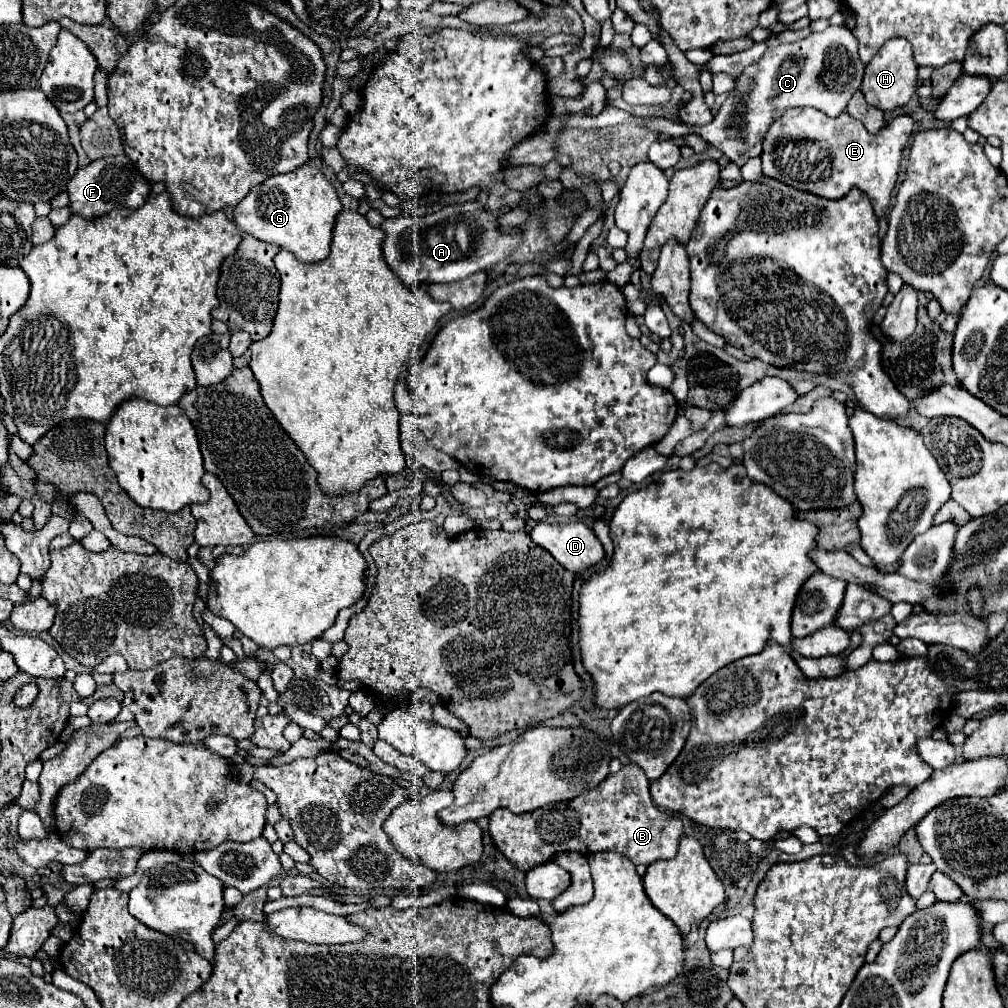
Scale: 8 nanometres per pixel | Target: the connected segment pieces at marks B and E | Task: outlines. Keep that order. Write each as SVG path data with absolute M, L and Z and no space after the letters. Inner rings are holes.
M631 763L621 767L619 773L609 775L593 791L571 801L553 803L523 815L497 809L489 817L489 833L495 847L511 865L517 865L519 871L529 871L535 865L547 863L563 851L577 851L581 855L615 851L631 859L635 865L651 865L653 861L677 855L677 845L683 837L683 823L677 815L653 805L647 775Z
M813 107L789 109L781 119L777 119L771 125L765 137L763 155L761 155L763 173L799 191L807 191L825 199L841 199L853 187L859 187L871 199L875 215L881 219L889 211L891 193L899 175L901 155L911 133L913 133L913 119L907 115L893 119L883 129L883 133L871 135L867 133L861 121L853 119L847 113L841 113L839 117L831 119ZM791 139L805 141L805 143L795 143L799 145L799 153L775 151L775 145L779 145L779 141L791 141ZM811 141L819 141L827 151L819 149L819 143L811 143ZM771 153L779 153L779 155L771 157Z

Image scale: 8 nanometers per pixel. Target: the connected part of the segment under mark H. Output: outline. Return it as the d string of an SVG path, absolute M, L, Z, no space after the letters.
M891 39L879 49L879 53L871 59L871 63L865 67L865 77L861 83L861 91L865 95L865 101L881 111L893 111L897 107L903 107L911 95L917 89L917 65L913 59L911 43L903 39Z

